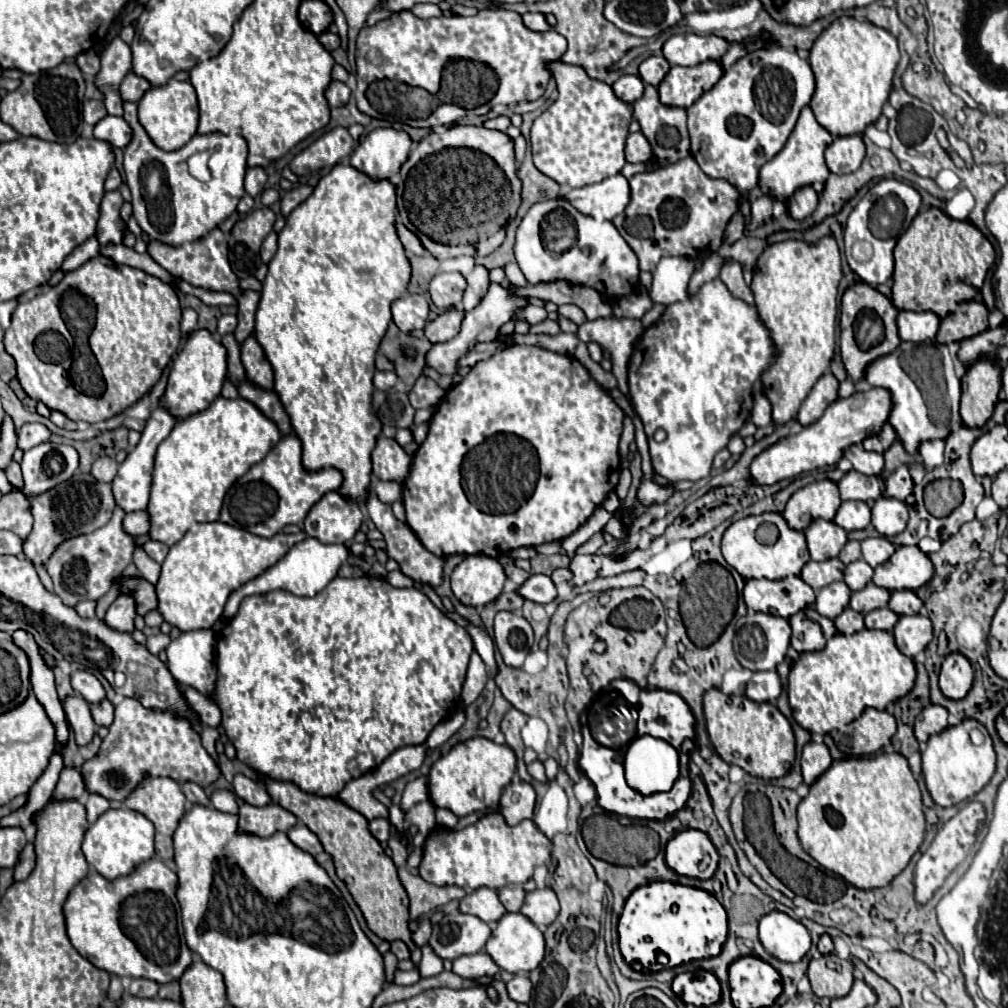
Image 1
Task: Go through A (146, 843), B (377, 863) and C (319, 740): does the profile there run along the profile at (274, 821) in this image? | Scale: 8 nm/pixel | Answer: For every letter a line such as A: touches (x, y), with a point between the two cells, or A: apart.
A: apart
B: touches (286, 810)
C: apart

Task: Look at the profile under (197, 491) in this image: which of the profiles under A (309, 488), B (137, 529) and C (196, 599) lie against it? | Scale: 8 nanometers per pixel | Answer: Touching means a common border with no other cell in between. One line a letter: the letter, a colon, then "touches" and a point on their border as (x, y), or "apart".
A: touches (244, 474)
B: touches (148, 520)
C: touches (190, 527)

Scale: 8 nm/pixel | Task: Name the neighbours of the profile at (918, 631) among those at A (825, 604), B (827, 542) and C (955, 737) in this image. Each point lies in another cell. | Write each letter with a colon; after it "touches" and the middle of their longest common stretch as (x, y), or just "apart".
A: apart
B: apart
C: apart

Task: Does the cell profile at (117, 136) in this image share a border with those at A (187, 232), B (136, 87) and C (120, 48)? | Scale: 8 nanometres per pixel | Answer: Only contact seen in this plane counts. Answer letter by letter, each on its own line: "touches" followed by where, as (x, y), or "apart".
A: touches (130, 128)
B: apart
C: touches (115, 115)

